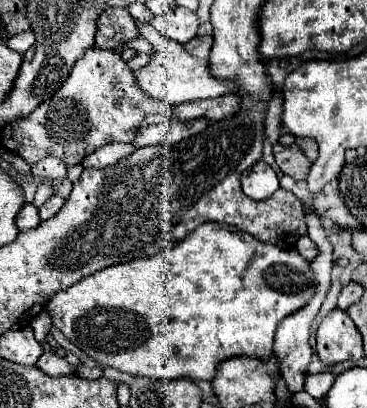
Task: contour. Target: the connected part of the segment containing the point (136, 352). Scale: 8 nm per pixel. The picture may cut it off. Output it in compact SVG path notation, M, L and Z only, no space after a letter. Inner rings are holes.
M208 222L198 226L198 230L188 234L180 244L176 244L168 252L160 252L156 256L142 258L142 260L132 260L132 262L108 266L104 270L98 270L98 272L82 278L74 286L70 286L62 292L56 292L44 309L50 312L52 324L56 328L60 328L62 334L72 344L76 344L82 352L86 352L90 358L94 358L102 366L112 366L112 368L116 368L120 372L126 372L130 376L148 376L148 378L180 378L180 376L186 376L186 378L194 378L194 380L212 380L214 374L216 374L218 364L222 364L228 358L236 358L236 356L268 358L272 354L274 332L280 326L280 322L284 318L288 318L290 314L298 312L302 306L306 306L306 302L310 302L310 298L314 296L312 274L314 272L310 268L310 262L304 260L294 248L286 250L286 248L280 248L280 246L274 246L274 244L264 244L264 242L258 242L256 238L250 238L250 234L244 234L224 226L215 228L215 223Z

